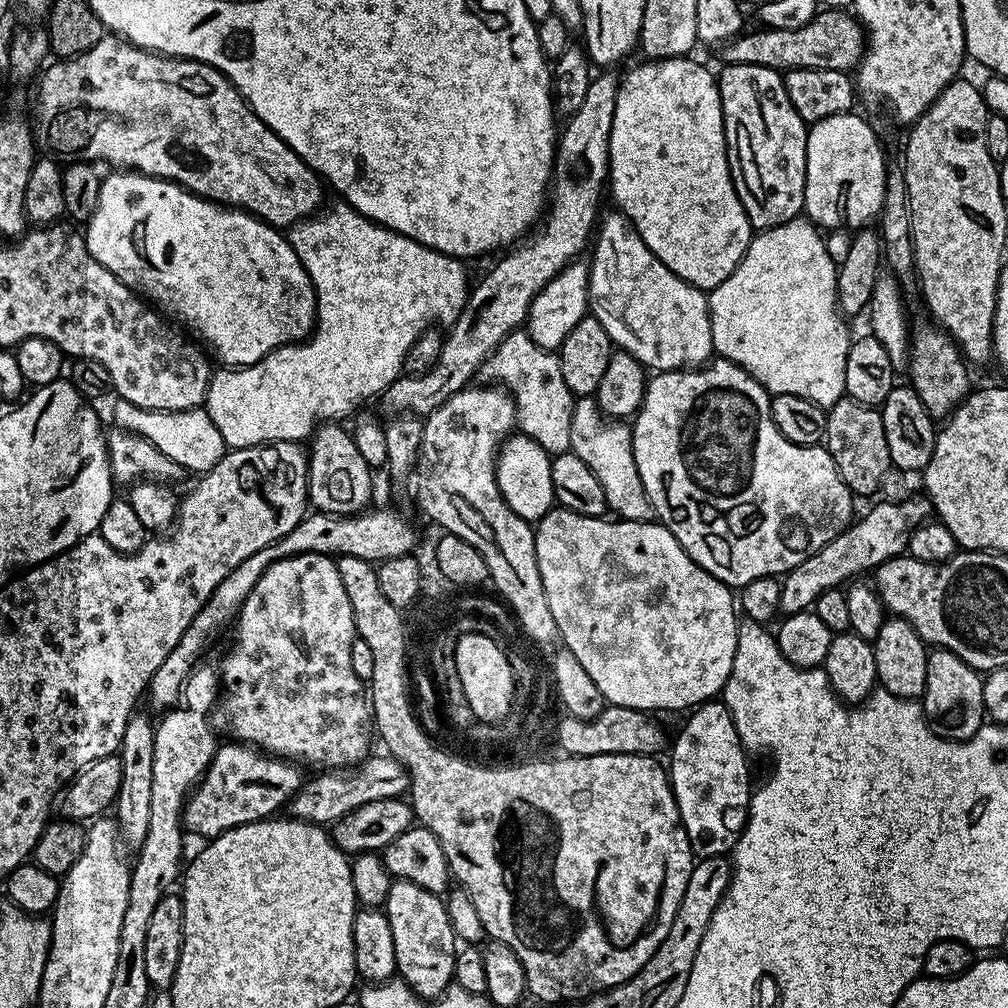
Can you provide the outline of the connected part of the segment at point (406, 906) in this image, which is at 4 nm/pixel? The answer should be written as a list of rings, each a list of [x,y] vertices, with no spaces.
[[[397,880],[390,886],[383,911],[394,934],[394,954],[399,979],[404,980],[424,1001],[435,1000],[453,983],[458,941],[448,916],[447,903],[441,897],[414,886],[414,882]]]

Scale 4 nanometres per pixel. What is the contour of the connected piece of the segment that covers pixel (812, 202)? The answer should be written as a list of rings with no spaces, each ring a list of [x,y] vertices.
[[[855,111],[834,114],[830,118],[822,118],[817,124],[811,125],[808,130],[808,141],[806,142],[806,186],[804,187],[804,212],[807,219],[824,230],[859,230],[869,227],[879,217],[884,202],[884,195],[888,189],[889,161],[884,161],[884,148],[876,137],[876,132],[863,120],[856,116]]]

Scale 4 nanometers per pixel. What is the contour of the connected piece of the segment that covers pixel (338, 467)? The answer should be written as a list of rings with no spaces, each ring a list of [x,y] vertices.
[[[324,422],[310,437],[308,454],[308,498],[311,507],[329,516],[355,516],[367,509],[372,500],[373,469],[354,446],[352,433],[336,422]]]

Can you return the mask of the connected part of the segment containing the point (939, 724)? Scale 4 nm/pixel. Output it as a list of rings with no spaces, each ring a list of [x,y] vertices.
[[[936,646],[928,653],[926,686],[922,697],[924,717],[932,732],[943,740],[969,740],[986,722],[981,673],[948,647]]]

